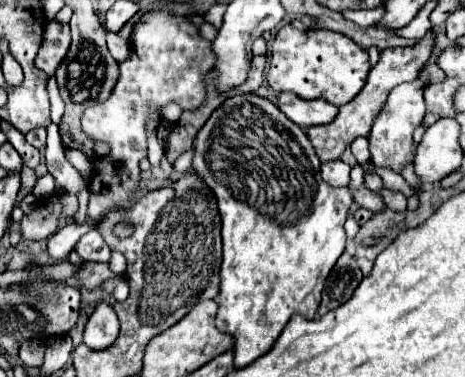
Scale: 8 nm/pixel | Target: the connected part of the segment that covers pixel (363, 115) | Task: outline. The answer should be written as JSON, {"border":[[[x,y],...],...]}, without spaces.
{"border":[[[430,29],[422,39],[416,41],[416,45],[408,47],[408,49],[384,49],[384,53],[380,53],[378,63],[372,67],[368,81],[364,85],[364,89],[346,105],[340,107],[336,119],[328,125],[318,125],[318,127],[310,127],[308,129],[308,137],[320,157],[320,161],[332,161],[338,159],[342,155],[342,151],[356,139],[356,137],[368,137],[370,135],[370,127],[376,119],[376,115],[380,113],[380,109],[384,107],[384,101],[388,99],[388,93],[404,83],[404,81],[414,81],[418,77],[418,71],[428,63],[432,49],[436,43],[436,35]]]}

